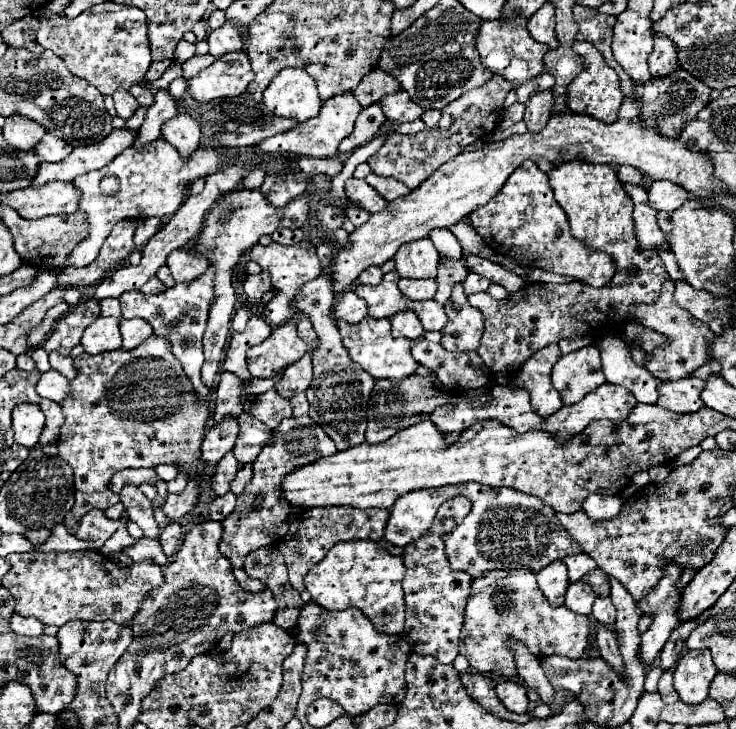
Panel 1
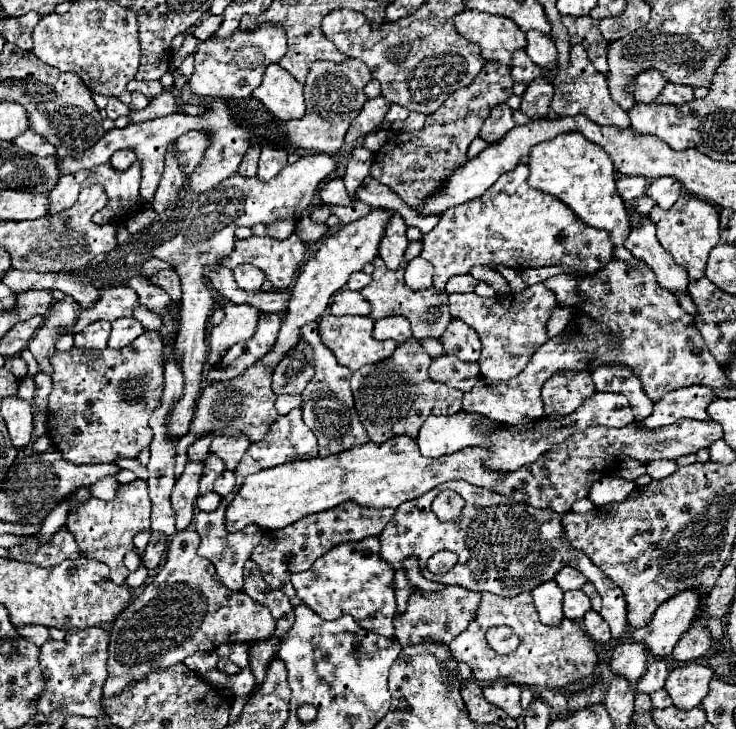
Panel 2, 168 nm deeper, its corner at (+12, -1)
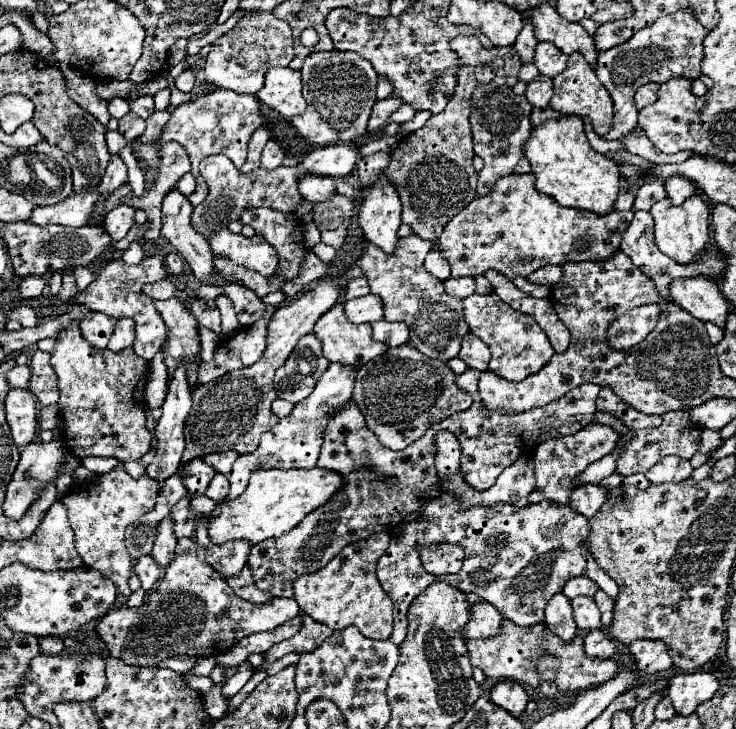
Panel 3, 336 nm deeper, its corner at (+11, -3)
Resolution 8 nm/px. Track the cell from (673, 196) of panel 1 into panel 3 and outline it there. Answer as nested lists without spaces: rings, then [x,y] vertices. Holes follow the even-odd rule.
[[[671,177],[665,181],[665,191],[667,191],[667,197],[671,199],[673,205],[681,205],[687,197],[691,197],[693,193],[697,193],[695,185],[685,179],[685,177]]]

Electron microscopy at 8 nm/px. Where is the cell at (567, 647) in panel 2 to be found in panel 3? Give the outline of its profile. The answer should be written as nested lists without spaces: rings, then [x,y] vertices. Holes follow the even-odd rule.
[[[503,617],[497,635],[487,639],[467,639],[467,651],[473,667],[479,667],[487,679],[501,681],[513,679],[521,685],[539,687],[543,681],[555,683],[561,691],[583,691],[607,681],[617,673],[617,663],[613,659],[593,659],[585,655],[583,639],[579,635],[573,641],[561,641],[545,623],[535,623],[531,627],[519,627],[507,617]]]

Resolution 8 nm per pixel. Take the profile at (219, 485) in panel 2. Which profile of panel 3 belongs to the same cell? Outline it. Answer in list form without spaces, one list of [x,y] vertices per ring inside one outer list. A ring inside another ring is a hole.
[[[217,473],[215,477],[213,477],[213,481],[211,481],[211,485],[207,487],[207,497],[211,497],[213,501],[223,501],[225,497],[227,497],[227,493],[229,493],[229,479],[225,477],[225,475],[221,475],[221,473]]]

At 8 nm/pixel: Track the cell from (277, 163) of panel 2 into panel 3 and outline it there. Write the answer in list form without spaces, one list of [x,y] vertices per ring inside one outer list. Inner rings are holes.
[[[269,139],[265,149],[263,149],[263,155],[261,155],[261,167],[267,169],[267,171],[273,171],[283,163],[283,157],[285,155],[283,155],[281,147],[273,139]]]

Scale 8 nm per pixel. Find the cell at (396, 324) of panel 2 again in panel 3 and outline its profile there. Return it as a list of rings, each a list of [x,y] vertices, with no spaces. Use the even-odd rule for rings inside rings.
[[[373,323],[373,341],[387,343],[389,347],[399,347],[409,341],[409,327],[405,323]]]

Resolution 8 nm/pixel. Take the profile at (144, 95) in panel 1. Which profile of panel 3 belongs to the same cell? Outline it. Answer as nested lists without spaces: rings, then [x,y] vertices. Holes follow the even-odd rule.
[[[145,95],[145,97],[137,97],[135,101],[129,101],[129,107],[133,113],[137,113],[139,117],[147,119],[151,113],[153,113],[153,97],[151,95]]]

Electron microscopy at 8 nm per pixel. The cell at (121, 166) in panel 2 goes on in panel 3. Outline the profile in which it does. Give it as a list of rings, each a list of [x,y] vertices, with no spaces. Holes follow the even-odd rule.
[[[111,155],[111,161],[105,169],[105,175],[99,183],[101,189],[101,201],[105,201],[105,197],[109,195],[109,191],[121,187],[123,183],[127,183],[127,165],[123,163],[123,159],[119,155]]]

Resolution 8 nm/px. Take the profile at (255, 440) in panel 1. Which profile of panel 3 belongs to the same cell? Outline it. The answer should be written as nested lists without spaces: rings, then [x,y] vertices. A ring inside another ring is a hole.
[[[235,451],[209,453],[209,455],[205,455],[205,457],[203,457],[203,461],[205,461],[205,463],[213,465],[213,469],[215,469],[215,471],[219,471],[219,473],[223,473],[225,477],[229,477],[229,475],[231,475],[231,465],[233,465],[233,461],[235,461],[235,459],[237,459],[237,453],[235,453]]]

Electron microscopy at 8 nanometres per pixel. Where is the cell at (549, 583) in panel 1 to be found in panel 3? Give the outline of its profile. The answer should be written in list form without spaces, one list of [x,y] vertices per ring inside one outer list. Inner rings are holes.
[[[555,593],[545,607],[545,625],[563,641],[571,641],[577,625],[571,615],[571,601],[563,593]]]

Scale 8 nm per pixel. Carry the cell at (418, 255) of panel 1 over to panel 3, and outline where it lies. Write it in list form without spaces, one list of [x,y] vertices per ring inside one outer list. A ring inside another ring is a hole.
[[[381,175],[371,189],[361,193],[359,225],[369,243],[393,253],[399,243],[397,229],[401,225],[401,201],[393,185]]]

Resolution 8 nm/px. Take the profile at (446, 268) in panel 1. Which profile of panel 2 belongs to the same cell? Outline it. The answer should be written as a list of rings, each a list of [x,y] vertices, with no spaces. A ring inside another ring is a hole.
[[[520,163],[514,171],[502,175],[488,195],[446,211],[440,223],[422,237],[422,257],[434,265],[436,291],[442,291],[451,277],[470,273],[474,265],[504,265],[516,271],[558,265],[596,273],[612,261],[610,235],[584,225],[562,201],[530,187],[528,175],[528,165]]]

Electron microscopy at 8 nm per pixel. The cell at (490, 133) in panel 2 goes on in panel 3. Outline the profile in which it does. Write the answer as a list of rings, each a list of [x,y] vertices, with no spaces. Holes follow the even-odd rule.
[[[479,85],[473,93],[473,113],[471,113],[471,127],[473,127],[473,149],[483,159],[483,169],[477,178],[477,195],[485,195],[493,189],[495,181],[513,173],[513,167],[523,157],[523,145],[531,135],[529,123],[531,105],[525,97],[517,97],[509,87],[493,87],[493,85]]]

